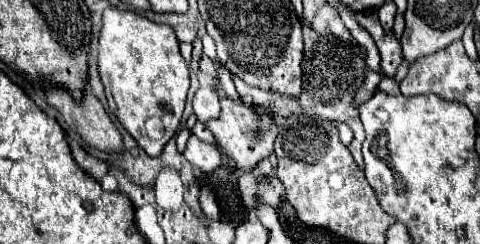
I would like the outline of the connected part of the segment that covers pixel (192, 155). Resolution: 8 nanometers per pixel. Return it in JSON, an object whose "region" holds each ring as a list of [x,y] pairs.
{"region":[[[196,135],[190,137],[190,141],[188,141],[188,145],[186,145],[186,151],[184,151],[184,157],[186,157],[196,169],[200,169],[202,173],[212,173],[214,169],[218,169],[218,167],[222,165],[220,153],[218,153],[212,145],[200,141]]]}

